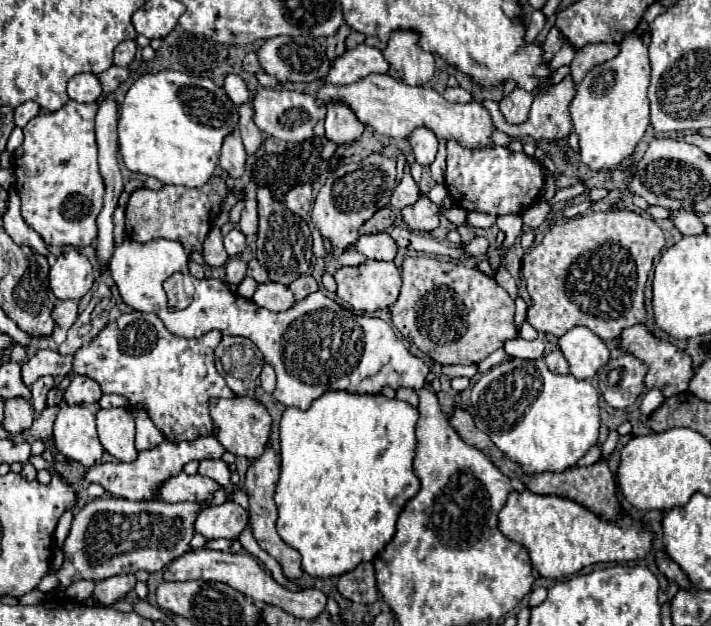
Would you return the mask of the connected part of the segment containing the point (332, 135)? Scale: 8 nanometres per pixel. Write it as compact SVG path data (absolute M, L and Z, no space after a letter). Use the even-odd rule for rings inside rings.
M329 104L325 118L325 138L337 146L353 144L361 138L365 126L343 104Z

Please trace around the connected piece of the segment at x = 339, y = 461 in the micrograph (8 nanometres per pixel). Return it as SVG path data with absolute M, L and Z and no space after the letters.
M333 392L319 396L309 410L287 408L281 418L281 474L275 488L275 504L279 508L277 532L299 550L303 570L317 578L341 576L359 562L373 560L383 546L395 536L395 522L409 498L419 492L419 478L413 472L413 458L407 456L403 470L403 492L383 492L385 484L379 476L379 452L387 450L393 440L415 440L415 424L419 410L397 398L383 394L351 394Z

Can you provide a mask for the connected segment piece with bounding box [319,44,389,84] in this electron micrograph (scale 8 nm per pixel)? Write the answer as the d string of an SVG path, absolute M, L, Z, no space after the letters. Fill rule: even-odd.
M359 44L353 50L347 50L335 60L331 70L319 82L323 84L353 84L369 74L387 74L389 62L383 58L379 48Z

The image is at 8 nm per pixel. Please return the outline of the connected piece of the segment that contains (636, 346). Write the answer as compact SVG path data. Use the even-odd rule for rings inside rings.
M637 324L637 326L631 326L631 328L623 330L623 334L621 334L621 346L627 352L631 352L635 358L643 360L649 366L647 376L645 376L645 386L649 390L651 388L659 388L665 394L665 398L671 398L675 394L687 392L689 382L691 382L691 378L695 374L695 368L693 368L691 356L685 350L677 348L675 344L671 344L667 340L661 340L661 338L653 336L645 324Z

